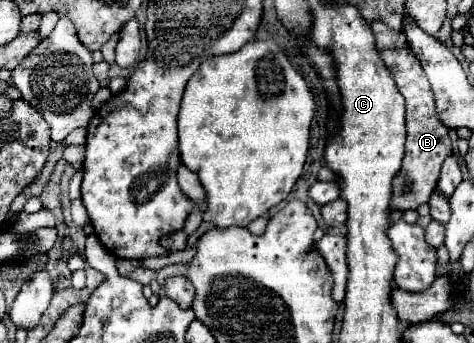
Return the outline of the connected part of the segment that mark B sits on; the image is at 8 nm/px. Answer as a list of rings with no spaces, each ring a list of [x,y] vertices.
[[[371,22],[371,28],[373,28],[373,34],[375,34],[377,50],[383,58],[383,62],[387,64],[387,68],[391,70],[391,74],[397,82],[397,88],[405,96],[405,106],[407,106],[405,158],[403,158],[401,172],[393,182],[391,208],[393,210],[403,210],[403,212],[405,210],[415,210],[419,204],[429,200],[429,194],[431,194],[433,186],[437,186],[441,164],[453,152],[453,146],[451,146],[447,126],[443,126],[441,120],[437,118],[437,108],[435,108],[435,100],[433,100],[429,80],[425,78],[425,72],[423,72],[419,60],[415,58],[415,54],[409,50],[405,34],[391,30],[383,22]]]

